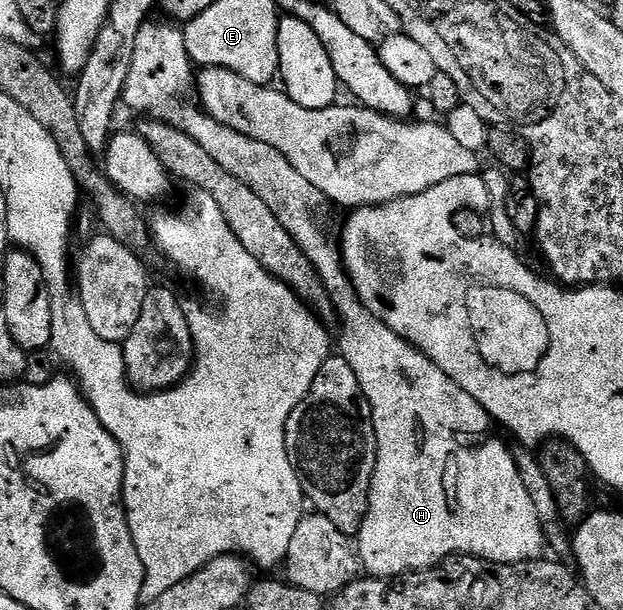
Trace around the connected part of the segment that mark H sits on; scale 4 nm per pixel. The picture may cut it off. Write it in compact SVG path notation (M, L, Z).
M148 23L141 27L139 38L133 51L133 67L129 67L129 79L125 79L122 104L124 106L128 105L131 109L136 109L139 115L150 115L152 118L166 121L173 128L176 128L177 131L184 132L190 139L196 140L201 145L202 150L210 158L215 159L226 171L229 171L230 175L235 175L237 179L241 179L241 182L245 183L269 207L270 211L273 211L273 215L277 217L278 222L285 227L300 249L307 254L309 261L313 263L318 275L320 275L321 281L328 289L337 310L338 320L340 322L343 320L343 330L340 331L339 337L337 333L337 353L338 356L345 359L345 363L349 363L349 367L353 367L353 375L357 375L357 383L361 383L361 391L365 395L365 399L369 399L371 418L375 424L375 438L377 439L377 463L375 464L373 479L371 480L371 494L367 504L367 514L357 538L357 552L362 568L370 576L390 579L392 577L401 577L404 573L430 569L432 565L438 565L440 561L446 561L460 555L479 557L483 561L492 561L502 565L512 565L518 561L534 561L542 558L544 556L543 544L545 545L545 538L541 523L537 519L537 507L533 503L533 499L529 499L529 491L525 491L525 483L521 483L521 475L517 471L514 452L510 448L507 450L491 434L491 429L493 430L491 417L483 410L482 405L477 403L477 399L473 399L473 395L469 395L461 387L457 387L457 383L453 383L453 379L449 379L449 375L445 375L445 371L441 371L441 367L434 365L424 353L419 352L418 349L411 346L405 339L397 336L387 324L381 319L377 319L377 315L373 315L363 306L363 301L354 286L351 285L351 276L343 266L343 250L340 245L341 233L337 225L335 229L335 217L331 214L333 206L327 197L321 195L321 191L317 191L317 187L313 187L313 183L309 183L309 179L304 179L295 170L293 163L289 163L289 159L285 159L285 155L281 155L281 151L277 151L277 147L269 147L269 143L261 143L257 139L249 139L245 135L233 131L233 127L225 127L221 123L217 123L217 119L210 117L192 98L192 102L187 98L187 92L190 89L192 92L193 89L193 62L189 51L185 47L182 28L175 23L166 24L154 25L154 23Z

